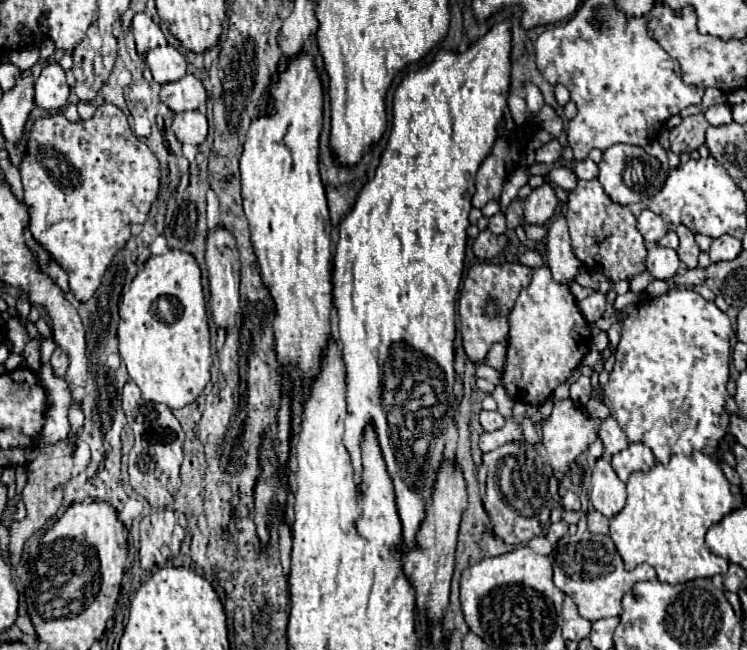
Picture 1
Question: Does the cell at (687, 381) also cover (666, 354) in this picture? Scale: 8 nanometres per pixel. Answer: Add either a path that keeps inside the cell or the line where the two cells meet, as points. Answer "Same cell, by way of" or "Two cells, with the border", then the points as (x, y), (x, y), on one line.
Same cell, by way of (683, 376), (675, 360)

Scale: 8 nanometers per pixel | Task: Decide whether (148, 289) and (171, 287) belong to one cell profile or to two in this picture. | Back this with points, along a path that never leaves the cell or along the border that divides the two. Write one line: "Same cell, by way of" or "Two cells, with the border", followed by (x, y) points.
Same cell, by way of (160, 288)

